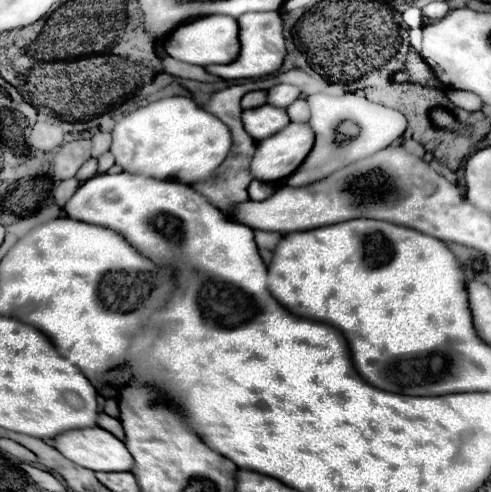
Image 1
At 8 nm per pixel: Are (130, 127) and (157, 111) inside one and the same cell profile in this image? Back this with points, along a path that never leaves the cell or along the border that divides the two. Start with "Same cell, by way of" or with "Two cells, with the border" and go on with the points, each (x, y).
Same cell, by way of (143, 118)

